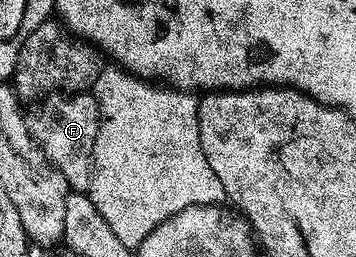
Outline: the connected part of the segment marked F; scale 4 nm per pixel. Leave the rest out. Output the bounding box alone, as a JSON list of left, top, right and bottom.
[26,92,102,191]

